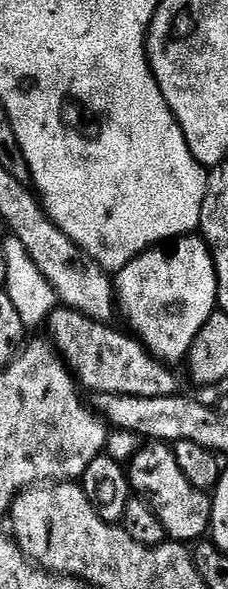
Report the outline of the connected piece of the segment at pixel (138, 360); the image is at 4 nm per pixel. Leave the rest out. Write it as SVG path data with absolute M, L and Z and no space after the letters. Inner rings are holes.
M64 305L58 306L47 320L48 338L69 366L69 370L73 372L78 384L86 392L93 391L92 393L97 395L115 393L116 395L130 395L131 397L167 397L178 394L177 375L173 372L176 370L170 364L161 362L150 351L146 351L140 339L132 334L126 333L124 330L122 330L123 332L116 331L115 328L109 326L113 325L87 317L83 313Z

